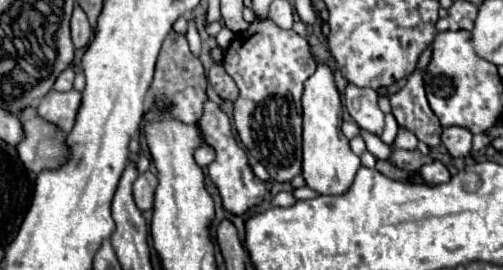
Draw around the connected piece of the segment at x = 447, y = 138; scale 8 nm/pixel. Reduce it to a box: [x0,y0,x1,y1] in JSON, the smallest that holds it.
[441,126,473,158]

